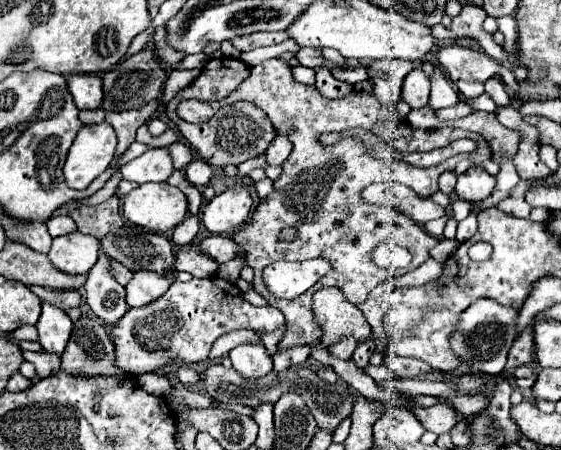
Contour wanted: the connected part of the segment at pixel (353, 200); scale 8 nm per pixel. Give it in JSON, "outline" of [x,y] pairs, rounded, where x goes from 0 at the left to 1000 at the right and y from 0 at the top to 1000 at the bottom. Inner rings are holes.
{"outline":[[[487,129],[487,133],[472,133],[469,142],[458,142],[447,151],[447,169],[426,187],[426,196],[419,204],[412,204],[405,213],[405,222],[412,227],[422,227],[422,222],[444,222],[451,227],[455,236],[462,236],[487,271],[490,289],[515,289],[512,302],[522,320],[522,333],[515,342],[515,351],[504,360],[504,387],[487,404],[487,422],[483,431],[462,449],[462,458],[455,462],[451,480],[440,489],[437,502],[430,502],[419,520],[415,520],[415,533],[437,556],[437,587],[447,591],[455,600],[455,649],[465,653],[465,604],[472,591],[480,587],[490,587],[497,580],[515,582],[538,582],[544,578],[561,573],[579,573],[590,582],[590,604],[583,604],[579,613],[570,620],[558,640],[551,640],[544,653],[537,653],[533,662],[526,667],[501,667],[501,662],[487,662],[487,658],[469,658],[483,680],[490,680],[494,689],[504,693],[508,702],[508,716],[512,716],[512,742],[508,751],[497,760],[497,773],[508,778],[508,773],[519,773],[526,764],[551,764],[558,756],[569,756],[572,751],[572,729],[565,720],[565,711],[558,707],[558,689],[554,689],[554,658],[569,644],[569,640],[583,640],[583,636],[597,636],[611,649],[611,658],[626,671],[626,676],[643,676],[654,653],[679,627],[690,618],[690,604],[683,596],[676,596],[665,578],[661,578],[661,560],[668,556],[672,542],[679,538],[701,538],[708,547],[718,547],[733,560],[736,578],[733,578],[733,600],[736,596],[747,596],[754,582],[761,582],[768,569],[765,569],[765,556],[768,547],[775,547],[775,538],[783,538],[779,529],[765,524],[750,502],[743,502],[729,480],[722,476],[711,476],[711,467],[704,462],[690,462],[690,458],[661,458],[654,453],[647,440],[643,440],[643,422],[661,409],[661,404],[711,404],[711,409],[722,409],[729,413],[736,427],[743,427],[750,440],[761,440],[768,431],[779,427],[779,396],[793,382],[793,378],[807,378],[811,364],[815,364],[815,351],[800,351],[779,369],[768,369],[768,373],[740,373],[718,356],[683,356],[683,351],[665,351],[665,342],[654,333],[651,320],[643,316],[633,316],[629,307],[622,311],[608,311],[611,324],[604,324],[597,333],[597,320],[590,329],[576,324],[565,302],[576,298],[576,293],[597,293],[597,289],[615,289],[615,284],[654,284],[661,289],[665,298],[672,298],[676,307],[683,307],[686,316],[693,316],[708,338],[742,338],[742,336],[768,336],[775,329],[784,329],[820,307],[836,307],[847,311],[854,324],[847,333],[847,351],[850,351],[850,364],[857,364],[861,356],[872,356],[875,351],[875,329],[872,320],[861,311],[861,302],[854,298],[831,291],[815,284],[779,284],[779,289],[747,289],[747,284],[736,284],[729,280],[729,271],[722,271],[711,253],[708,253],[708,240],[704,236],[683,236],[668,209],[654,209],[654,204],[622,204],[619,213],[611,218],[579,218],[572,213],[572,204],[561,196],[561,191],[544,191],[544,187],[533,187],[522,169],[519,169],[519,151],[512,147],[508,133],[501,129]],[[512,502],[522,502],[529,511],[529,529],[519,533],[519,538],[508,538],[508,533],[497,533],[494,520],[497,511],[512,507]]]}

